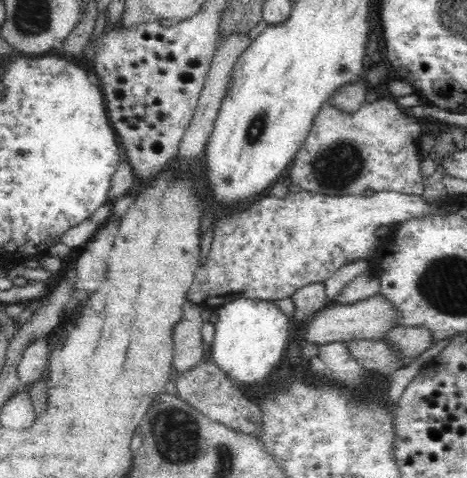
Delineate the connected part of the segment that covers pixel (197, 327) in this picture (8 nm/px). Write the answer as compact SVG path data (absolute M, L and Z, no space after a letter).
M186 300L183 305L182 318L174 326L172 366L177 374L192 370L204 358L201 309L202 307Z

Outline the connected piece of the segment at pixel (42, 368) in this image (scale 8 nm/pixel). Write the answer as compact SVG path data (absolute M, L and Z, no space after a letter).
M48 337L36 339L30 343L26 352L18 364L16 374L21 384L31 385L31 383L39 380L49 366L49 345Z

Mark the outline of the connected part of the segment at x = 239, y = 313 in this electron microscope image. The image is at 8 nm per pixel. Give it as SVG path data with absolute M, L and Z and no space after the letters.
M240 296L233 302L214 308L218 320L214 324L216 334L211 342L212 361L228 378L237 383L238 388L244 389L250 395L254 386L262 386L273 370L280 366L280 360L284 360L288 338L291 338L292 334L288 326L288 318L280 312L281 308L276 308L272 302L275 301L264 302L264 299L248 299L246 296Z

